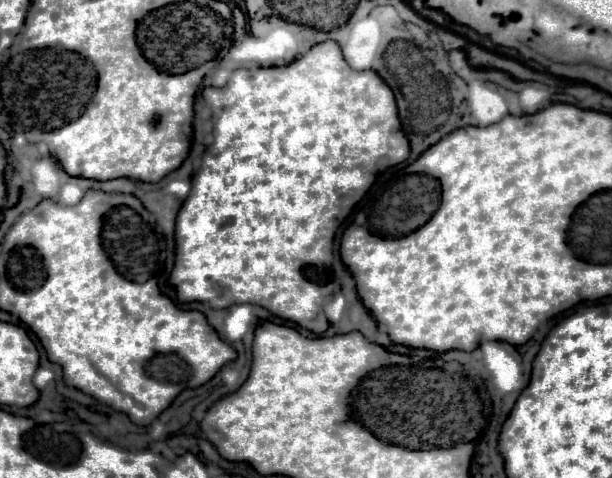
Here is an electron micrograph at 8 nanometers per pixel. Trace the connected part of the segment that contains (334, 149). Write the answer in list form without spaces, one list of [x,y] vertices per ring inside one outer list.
[[[328,40],[328,42],[316,44],[314,48],[310,48],[304,56],[300,56],[298,60],[294,60],[290,66],[270,66],[270,68],[252,68],[252,70],[240,68],[240,70],[234,70],[226,86],[222,86],[222,88],[204,88],[204,90],[202,90],[202,98],[204,98],[206,106],[212,110],[212,120],[214,120],[214,130],[212,130],[212,134],[214,134],[214,142],[212,142],[210,150],[202,156],[202,166],[200,166],[200,170],[192,176],[190,194],[184,198],[182,208],[180,208],[180,212],[178,212],[178,218],[176,218],[176,222],[178,222],[178,228],[176,228],[176,232],[174,232],[174,238],[176,238],[176,252],[174,252],[174,268],[172,268],[172,272],[170,272],[168,284],[174,286],[176,296],[178,296],[180,302],[206,302],[206,304],[210,304],[212,308],[228,308],[228,306],[232,306],[232,304],[244,304],[244,302],[248,302],[248,304],[258,304],[258,306],[266,308],[270,314],[274,314],[274,316],[278,316],[278,318],[292,320],[292,322],[300,324],[302,328],[308,328],[308,330],[312,330],[312,332],[316,332],[316,334],[322,334],[322,332],[328,328],[328,320],[326,320],[326,316],[324,316],[324,304],[330,300],[330,296],[324,294],[326,283],[318,284],[315,283],[314,280],[310,280],[310,278],[306,276],[306,270],[308,270],[308,268],[316,268],[316,266],[330,266],[332,238],[334,238],[338,226],[344,222],[346,214],[350,214],[350,210],[354,208],[354,204],[362,200],[362,196],[368,192],[370,184],[374,182],[374,176],[376,176],[376,162],[378,162],[380,158],[386,158],[386,156],[392,158],[392,160],[398,158],[396,162],[404,162],[404,160],[408,158],[408,154],[410,154],[408,140],[406,140],[406,136],[404,136],[402,130],[400,130],[400,120],[398,120],[398,112],[396,112],[396,108],[394,108],[394,96],[390,96],[390,88],[386,88],[386,84],[382,84],[382,78],[380,78],[374,70],[364,70],[364,72],[352,70],[352,68],[346,64],[346,60],[342,58],[340,46],[338,46],[336,42],[332,42],[332,40]]]

